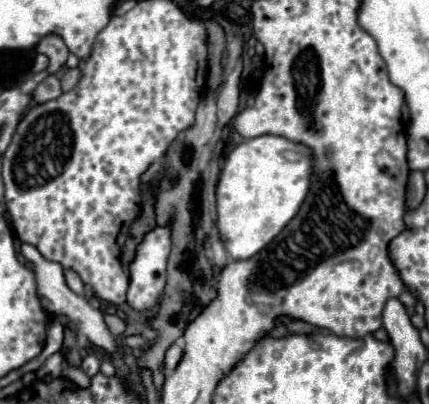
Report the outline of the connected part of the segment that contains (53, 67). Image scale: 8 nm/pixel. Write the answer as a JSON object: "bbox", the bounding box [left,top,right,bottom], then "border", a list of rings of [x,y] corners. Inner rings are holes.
{"bbox":[36,35,68,73],"border":[[[48,35],[43,38],[36,47],[36,51],[48,55],[48,73],[56,73],[66,63],[66,57],[68,57],[68,49],[58,35]]]}

